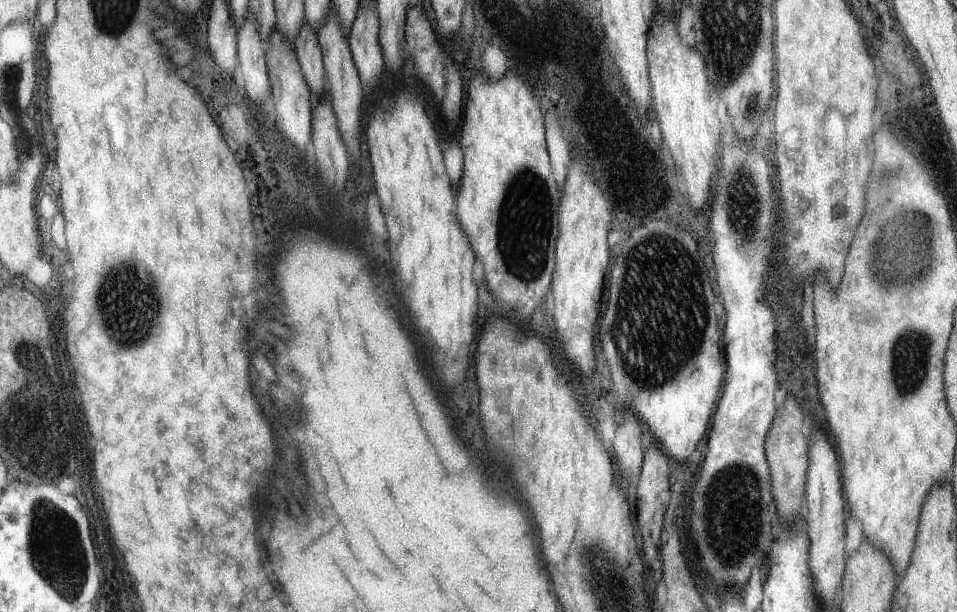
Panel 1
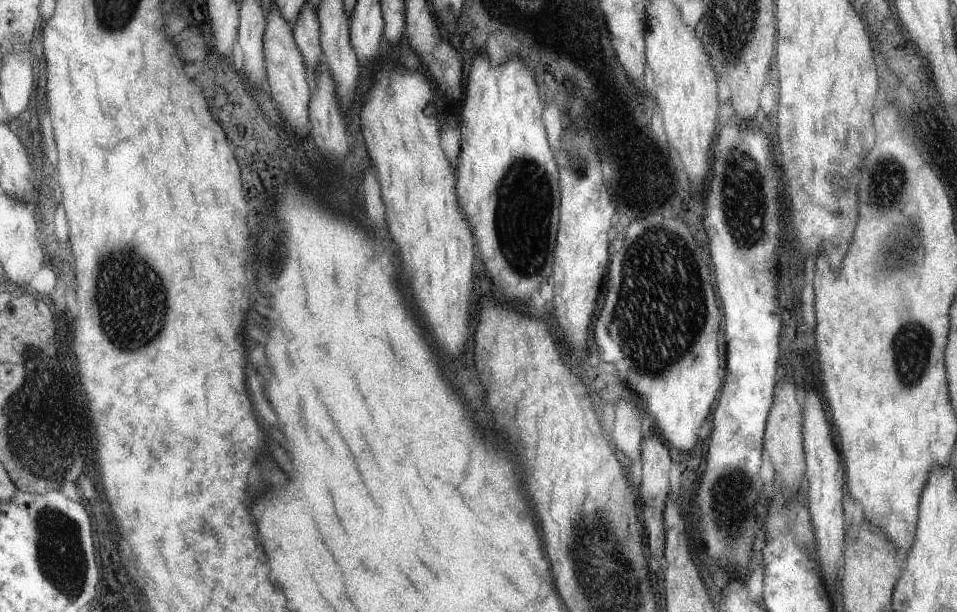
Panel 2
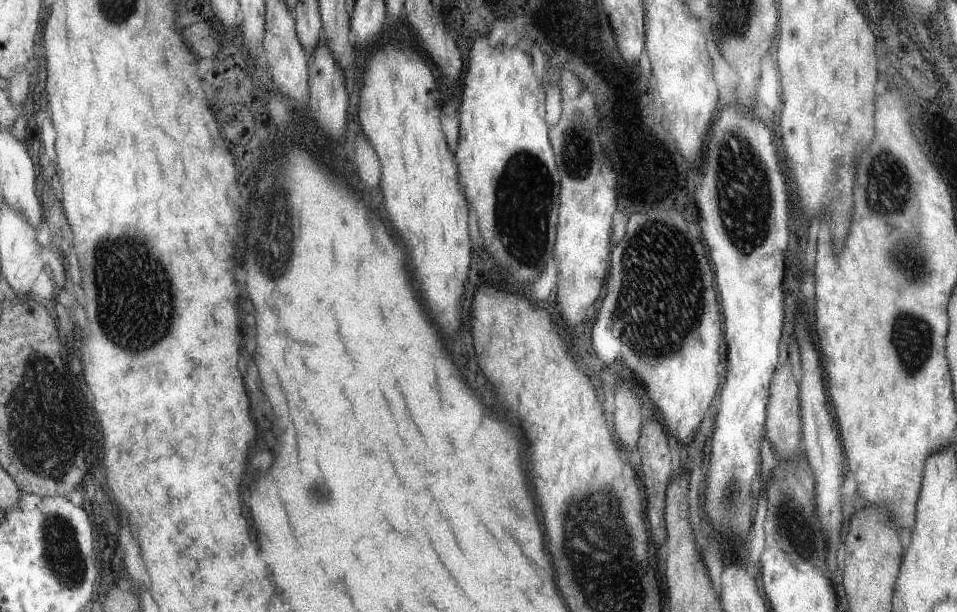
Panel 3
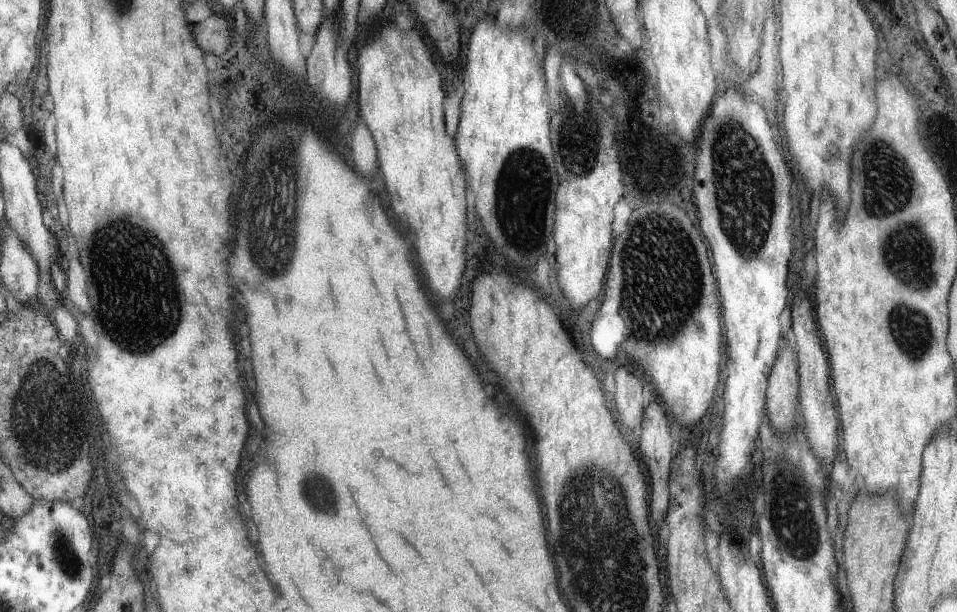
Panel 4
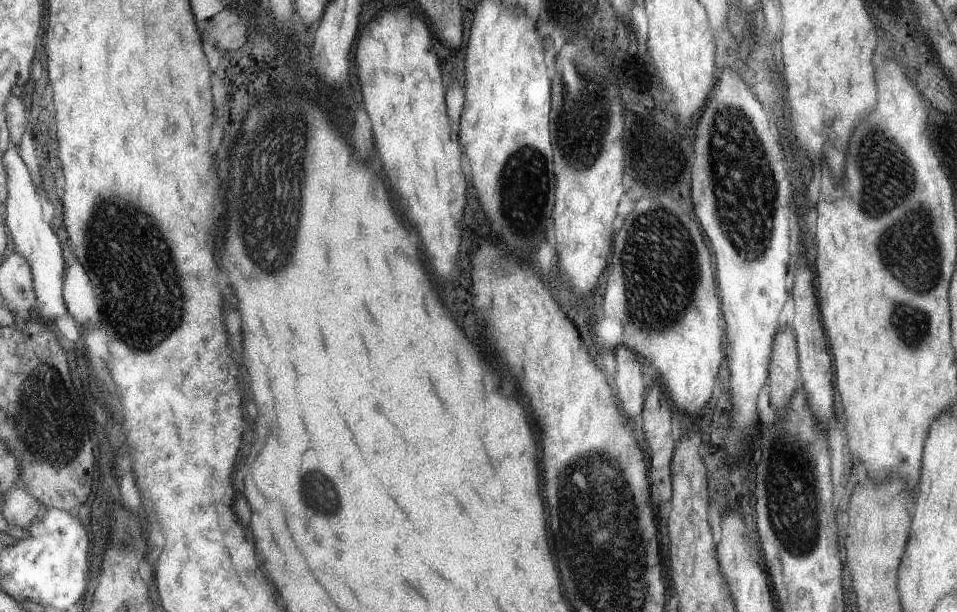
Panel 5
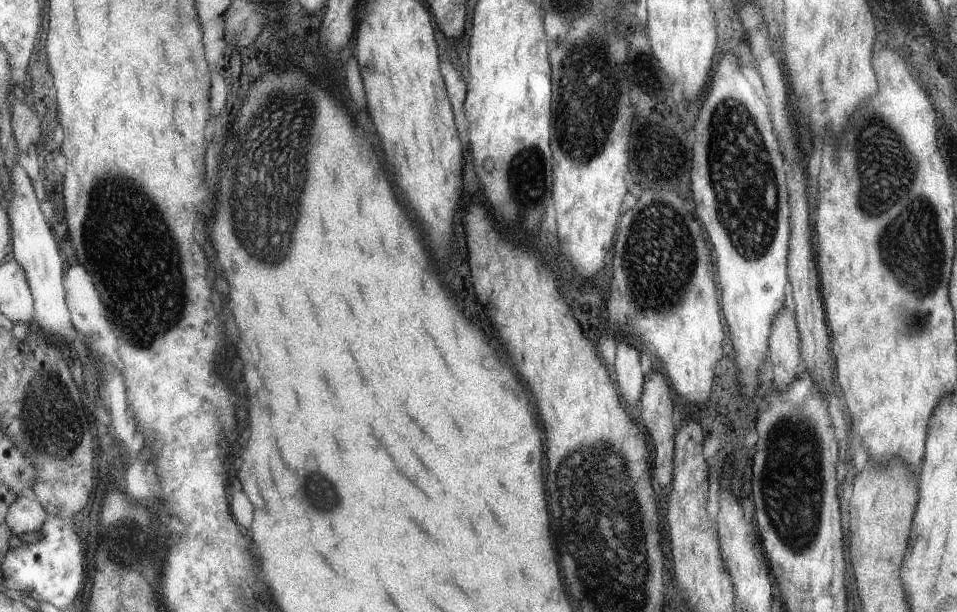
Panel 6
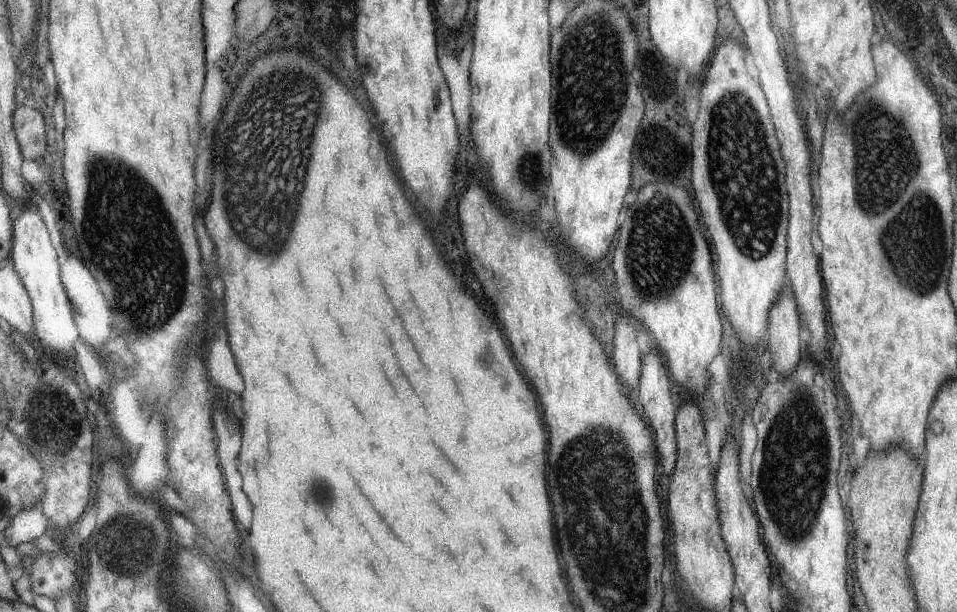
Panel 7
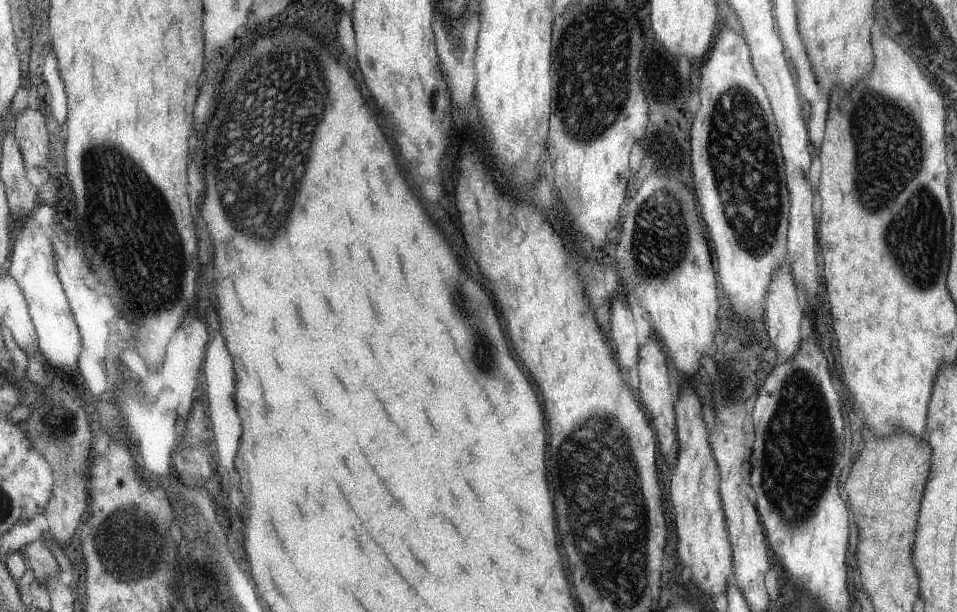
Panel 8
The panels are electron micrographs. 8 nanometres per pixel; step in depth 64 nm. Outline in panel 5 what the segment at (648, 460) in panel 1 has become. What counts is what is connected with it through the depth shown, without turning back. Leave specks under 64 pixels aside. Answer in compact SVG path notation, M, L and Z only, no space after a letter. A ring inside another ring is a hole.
M660 384L652 386L648 397L645 398L643 414L644 421L643 430L646 439L646 451L649 454L651 468L649 471L650 483L654 486L656 494L658 494L658 504L663 506L671 500L672 497L672 478L671 461L673 460L673 451L675 450L675 442L672 437L672 424L670 422L670 403L668 403L665 393L661 390Z

